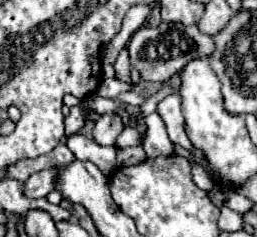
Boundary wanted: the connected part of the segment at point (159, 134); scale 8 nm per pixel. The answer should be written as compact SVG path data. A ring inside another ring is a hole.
M151 113L145 119L147 125L147 135L143 141L143 149L147 157L159 157L159 155L171 155L173 153L173 143L167 137L165 123L159 113Z

